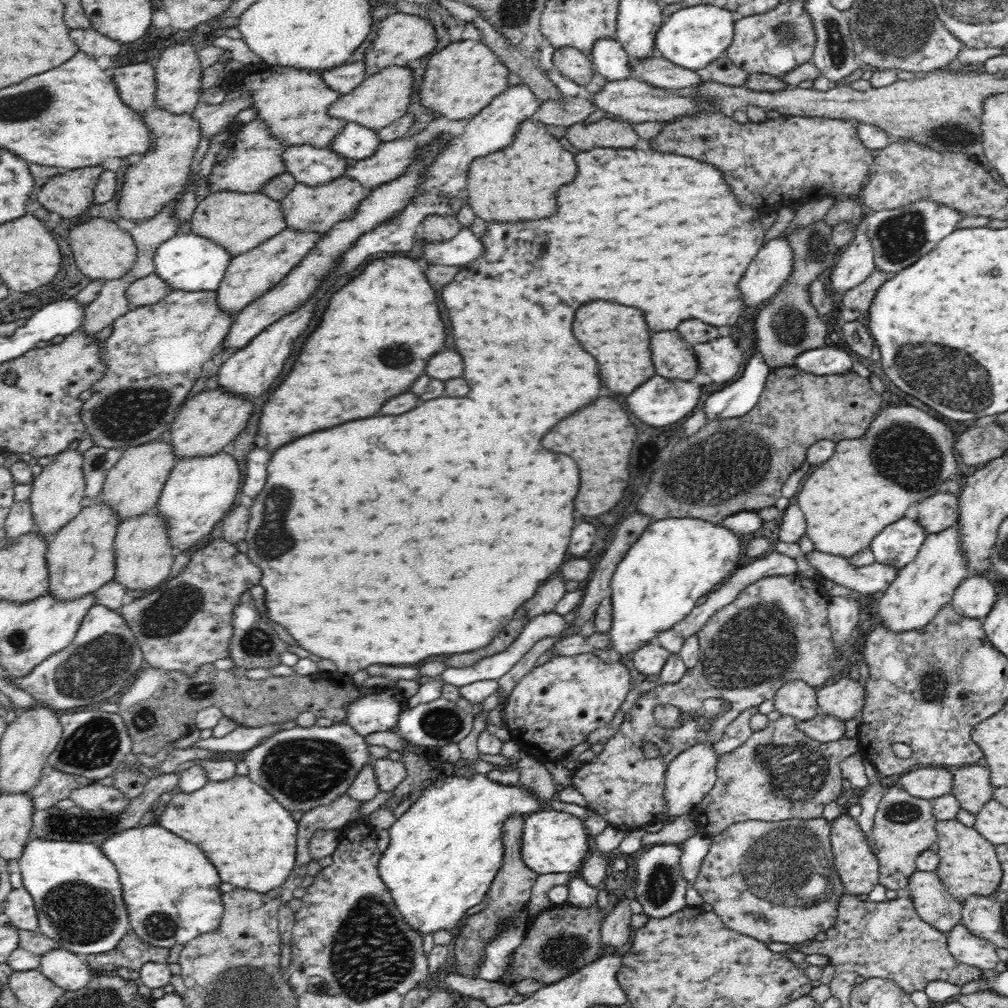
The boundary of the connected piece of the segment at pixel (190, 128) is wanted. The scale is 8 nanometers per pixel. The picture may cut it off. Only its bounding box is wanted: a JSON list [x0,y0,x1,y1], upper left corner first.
[119,106,203,220]

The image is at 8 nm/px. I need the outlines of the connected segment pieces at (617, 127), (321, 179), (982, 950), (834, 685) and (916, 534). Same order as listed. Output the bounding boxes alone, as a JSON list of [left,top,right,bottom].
[[567,115,639,153],[283,144,350,186],[946,924,998,972],[816,673,865,719],[871,517,927,570]]

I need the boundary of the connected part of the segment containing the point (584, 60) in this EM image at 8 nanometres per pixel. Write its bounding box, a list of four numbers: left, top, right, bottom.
[553,48,596,86]

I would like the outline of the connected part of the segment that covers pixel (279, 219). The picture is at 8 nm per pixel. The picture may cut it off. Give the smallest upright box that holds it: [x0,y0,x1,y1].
[190,191,288,256]

